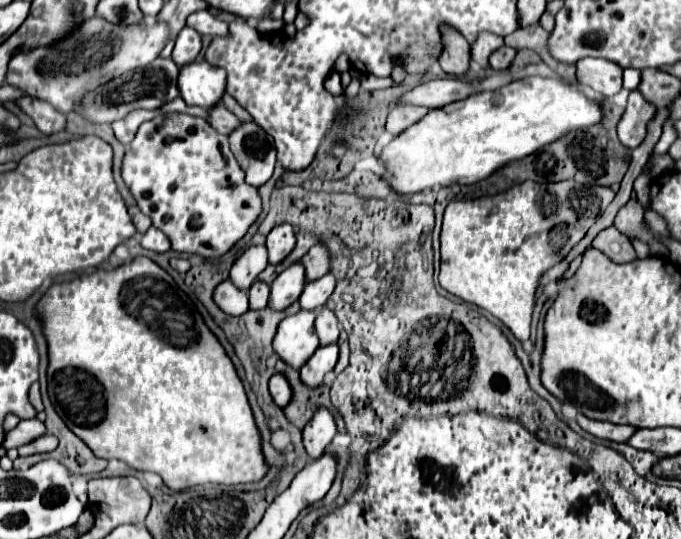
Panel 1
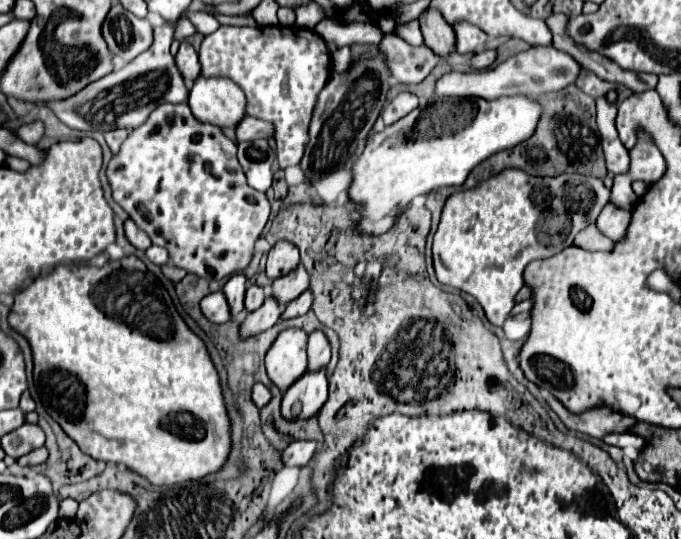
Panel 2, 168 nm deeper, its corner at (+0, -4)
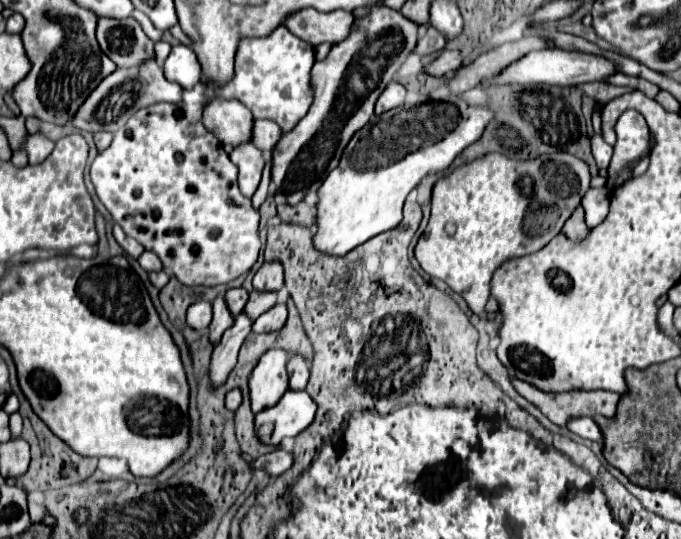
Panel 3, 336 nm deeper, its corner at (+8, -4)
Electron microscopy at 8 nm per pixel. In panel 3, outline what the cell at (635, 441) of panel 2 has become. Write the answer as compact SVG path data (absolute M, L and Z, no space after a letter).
M570 418L570 422L568 422L566 428L570 432L578 434L580 438L602 442L602 432L600 432L600 428L596 426L596 422L592 418Z

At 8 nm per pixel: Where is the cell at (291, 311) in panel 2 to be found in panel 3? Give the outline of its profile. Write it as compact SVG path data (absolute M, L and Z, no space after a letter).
M276 304L274 308L270 308L268 312L264 312L262 316L258 316L252 324L252 332L276 332L286 324L286 306L284 304Z

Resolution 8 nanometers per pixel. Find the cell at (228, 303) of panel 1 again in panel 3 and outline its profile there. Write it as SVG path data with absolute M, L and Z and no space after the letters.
M196 302L188 308L188 318L186 318L190 328L196 330L206 330L212 322L212 304L210 302Z

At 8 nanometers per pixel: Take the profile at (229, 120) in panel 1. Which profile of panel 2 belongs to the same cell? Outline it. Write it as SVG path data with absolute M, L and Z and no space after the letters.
M244 116L240 120L240 124L236 124L234 132L236 132L236 140L244 142L244 140L268 138L268 136L272 136L274 130L272 130L272 124L268 124L264 120L258 120L258 118L252 118L252 116Z

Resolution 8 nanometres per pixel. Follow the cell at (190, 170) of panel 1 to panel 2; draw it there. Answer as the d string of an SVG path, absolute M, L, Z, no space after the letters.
M186 102L160 104L142 126L134 128L120 152L110 160L106 176L114 200L150 236L152 244L166 248L176 266L208 280L220 280L248 266L254 242L270 216L266 194L246 184L246 176L236 158L236 144L214 124L196 120Z

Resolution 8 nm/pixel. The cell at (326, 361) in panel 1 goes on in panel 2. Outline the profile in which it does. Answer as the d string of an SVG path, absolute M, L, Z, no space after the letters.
M326 368L306 372L284 394L282 416L284 418L310 418L318 414L328 398Z

